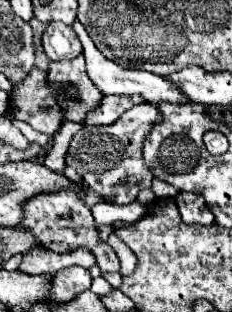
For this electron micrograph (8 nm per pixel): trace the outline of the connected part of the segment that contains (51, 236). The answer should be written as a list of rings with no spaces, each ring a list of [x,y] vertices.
[[[62,188],[62,190],[54,190],[54,192],[40,192],[34,198],[26,200],[22,204],[22,210],[24,210],[24,218],[18,224],[18,228],[22,232],[32,232],[32,236],[48,250],[70,252],[74,248],[88,246],[88,248],[94,248],[94,254],[98,256],[98,266],[102,272],[118,272],[120,270],[114,250],[108,244],[98,240],[92,212],[90,212],[90,208],[84,206],[78,192],[74,192],[70,188]]]

